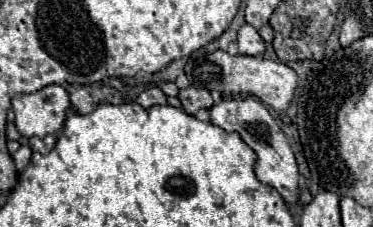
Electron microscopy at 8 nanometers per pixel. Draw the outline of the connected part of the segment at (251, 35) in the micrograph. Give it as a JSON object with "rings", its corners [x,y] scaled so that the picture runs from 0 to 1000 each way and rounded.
{"rings":[[[651,106],[641,150],[635,150],[635,194],[641,194],[641,238],[662,238],[662,247],[700,247],[710,229],[710,185],[694,159],[689,132],[678,132],[678,115]]]}

